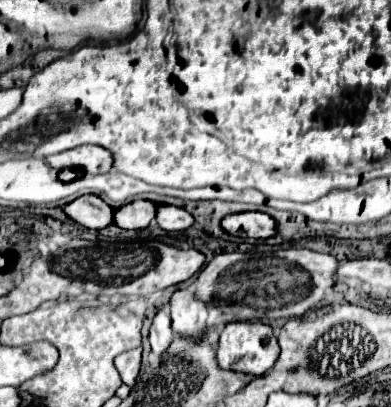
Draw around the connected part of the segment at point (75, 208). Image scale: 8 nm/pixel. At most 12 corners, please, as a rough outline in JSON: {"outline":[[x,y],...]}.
{"outline":[[86,194],[64,206],[80,226],[98,230],[112,222],[114,208]]}

